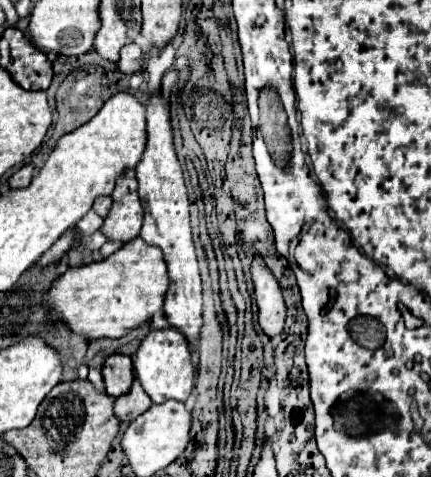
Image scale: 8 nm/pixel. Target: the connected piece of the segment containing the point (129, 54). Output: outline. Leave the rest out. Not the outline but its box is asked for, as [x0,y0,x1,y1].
[117,44,143,74]

